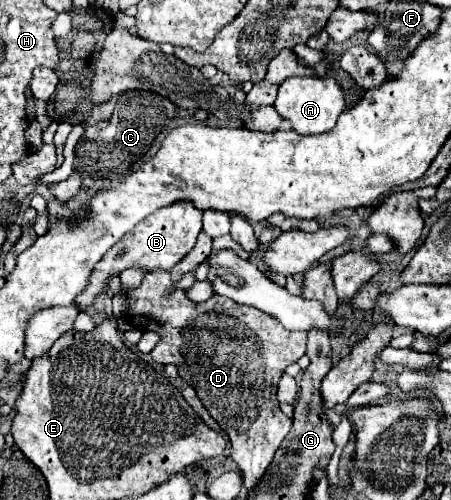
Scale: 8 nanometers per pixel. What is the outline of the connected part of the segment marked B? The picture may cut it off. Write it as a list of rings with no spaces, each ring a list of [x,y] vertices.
[[[190,201],[172,203],[164,209],[158,209],[152,215],[144,217],[130,233],[126,233],[112,249],[108,249],[104,253],[104,257],[98,261],[98,265],[90,273],[86,289],[76,297],[74,305],[78,309],[92,307],[96,297],[110,285],[110,277],[120,275],[124,269],[136,267],[136,269],[142,269],[142,271],[148,271],[148,273],[158,271],[158,269],[162,269],[162,271],[172,269],[194,247],[196,237],[202,231],[200,217],[202,217],[202,211],[196,209]]]

